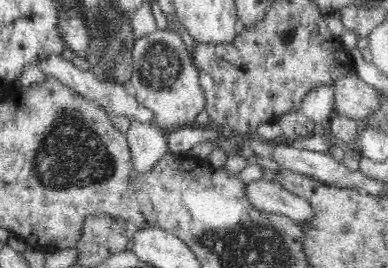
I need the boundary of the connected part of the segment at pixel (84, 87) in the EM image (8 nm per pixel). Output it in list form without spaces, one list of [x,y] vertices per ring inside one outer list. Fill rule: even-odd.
[[[50,54],[50,56],[46,56],[46,58],[40,58],[40,60],[36,62],[36,65],[38,65],[47,76],[57,78],[59,82],[71,88],[76,94],[94,101],[108,114],[134,117],[134,119],[139,122],[146,124],[152,124],[153,122],[154,112],[136,100],[131,85],[124,87],[116,83],[104,83],[104,81],[100,81],[98,77],[94,76],[94,73],[90,72],[90,70],[81,70],[79,67],[76,67],[72,61],[68,61],[68,59],[60,56],[60,54]]]

